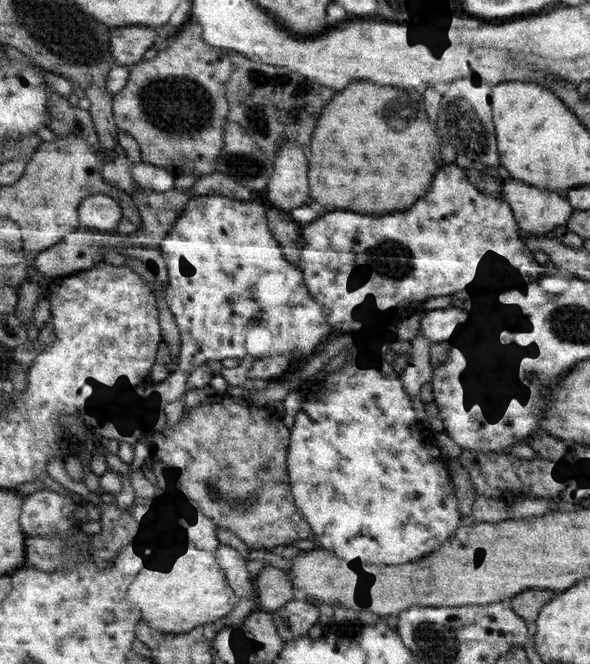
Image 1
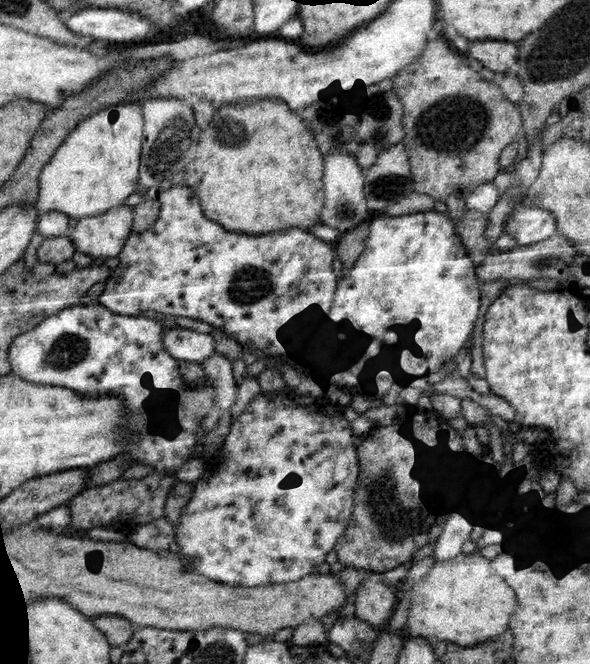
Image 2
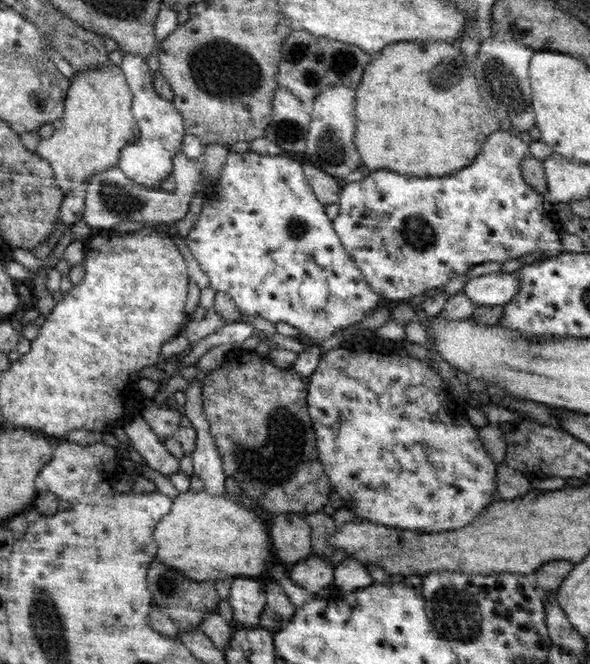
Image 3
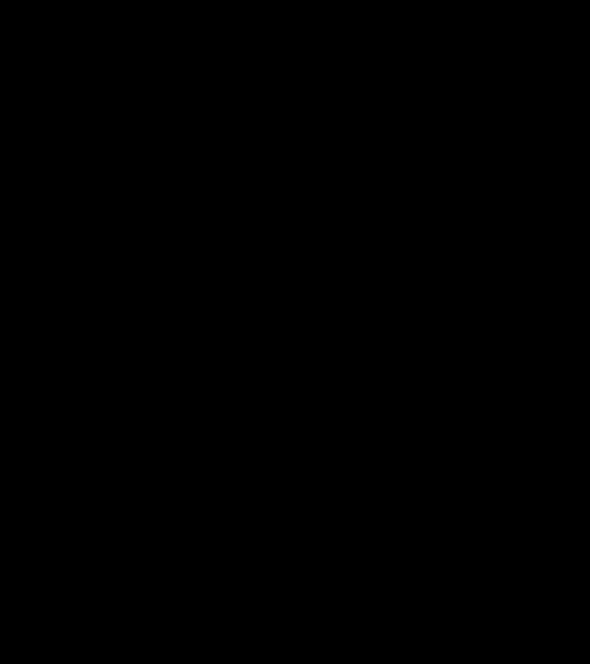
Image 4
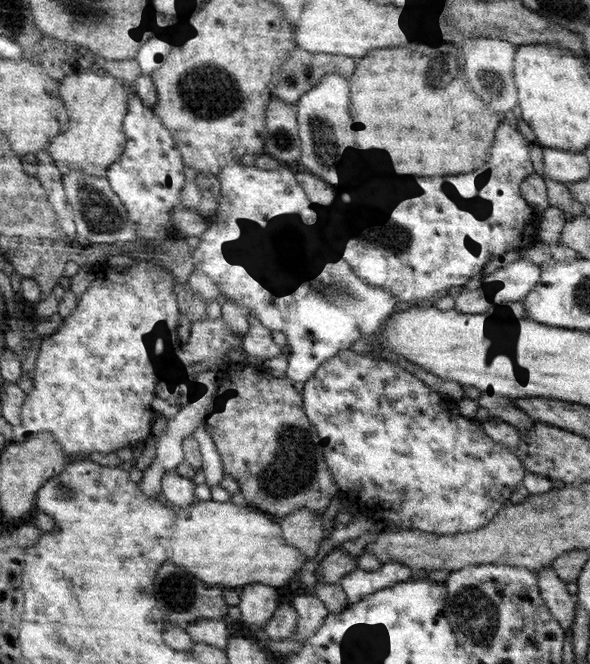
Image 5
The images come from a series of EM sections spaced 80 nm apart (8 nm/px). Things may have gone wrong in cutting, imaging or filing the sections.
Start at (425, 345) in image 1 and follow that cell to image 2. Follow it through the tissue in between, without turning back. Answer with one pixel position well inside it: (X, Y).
(218, 369)

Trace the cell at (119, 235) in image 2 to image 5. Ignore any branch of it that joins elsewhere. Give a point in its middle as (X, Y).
(567, 167)

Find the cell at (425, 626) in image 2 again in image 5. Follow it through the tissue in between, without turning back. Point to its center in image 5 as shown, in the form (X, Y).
(221, 544)

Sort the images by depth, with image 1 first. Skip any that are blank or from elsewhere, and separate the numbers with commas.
1, 2, 3, 5

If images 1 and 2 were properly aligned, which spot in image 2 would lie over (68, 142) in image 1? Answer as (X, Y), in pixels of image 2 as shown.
(565, 157)

